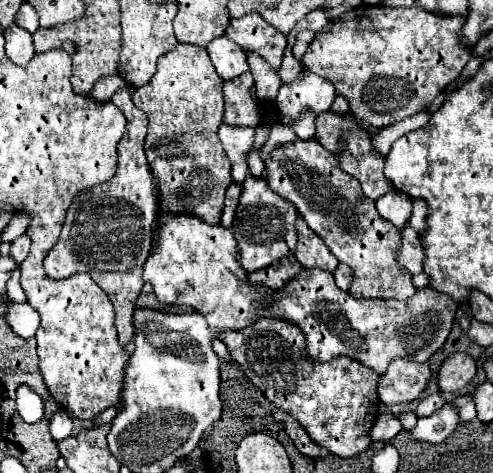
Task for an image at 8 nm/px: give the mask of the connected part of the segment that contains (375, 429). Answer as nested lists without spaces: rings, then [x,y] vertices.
[[[388,414],[388,416],[380,416],[376,420],[376,424],[370,430],[370,436],[372,436],[372,440],[390,440],[400,430],[402,430],[402,424],[398,422],[398,418],[394,414]]]

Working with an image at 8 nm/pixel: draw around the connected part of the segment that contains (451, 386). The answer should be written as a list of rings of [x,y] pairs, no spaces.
[[[456,352],[442,362],[436,382],[442,392],[458,394],[470,386],[474,376],[476,376],[476,362],[468,354]]]

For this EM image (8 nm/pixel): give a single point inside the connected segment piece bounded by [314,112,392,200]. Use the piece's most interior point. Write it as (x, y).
(338, 132)

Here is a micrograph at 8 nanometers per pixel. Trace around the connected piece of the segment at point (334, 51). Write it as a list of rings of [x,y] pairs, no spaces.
[[[360,4],[332,20],[326,26],[326,32],[316,32],[308,52],[304,54],[304,66],[334,84],[336,92],[348,100],[350,112],[356,120],[380,130],[426,108],[428,102],[460,76],[464,64],[470,60],[470,52],[458,42],[458,32],[462,30],[464,20],[464,16],[436,16],[424,8]]]

